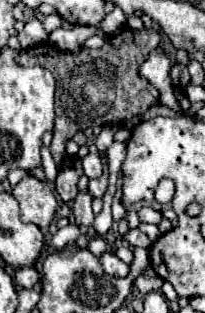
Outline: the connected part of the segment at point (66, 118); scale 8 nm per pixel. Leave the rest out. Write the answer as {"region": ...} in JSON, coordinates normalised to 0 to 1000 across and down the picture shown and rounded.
{"region":[[[610,89],[600,102],[512,128],[512,141],[473,160],[395,153],[385,166],[298,166],[239,134],[112,160],[83,198],[102,211],[220,211],[278,249],[278,294],[268,294],[268,415],[249,454],[249,492],[268,505],[278,543],[307,543],[317,511],[317,460],[385,422],[385,396],[346,377],[434,377],[463,371],[473,396],[571,390],[600,396],[678,364],[707,364],[727,339],[776,326],[776,294],[717,256],[698,256],[668,230],[678,204],[727,179],[727,166],[776,147],[785,102],[756,89],[717,96],[649,96]]]}

